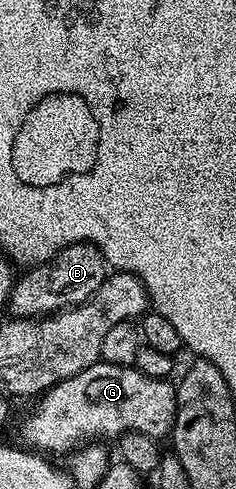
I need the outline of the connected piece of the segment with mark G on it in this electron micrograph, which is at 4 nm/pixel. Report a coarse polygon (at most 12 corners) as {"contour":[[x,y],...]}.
{"contour":[[99,361],[49,387],[22,423],[38,453],[126,431],[164,440],[170,379]]}

